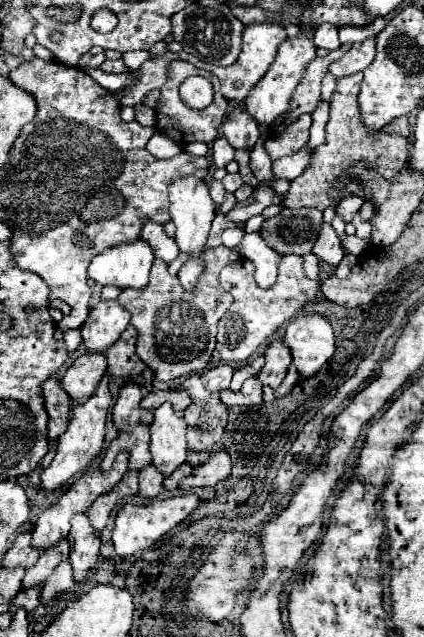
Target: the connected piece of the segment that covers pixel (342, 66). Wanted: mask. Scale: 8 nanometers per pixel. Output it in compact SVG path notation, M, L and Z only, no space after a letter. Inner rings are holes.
M371 37L369 41L353 43L349 53L345 53L345 57L341 57L329 67L329 73L333 73L337 79L343 79L343 77L355 75L363 71L365 67L369 67L373 59L375 59L375 39Z

